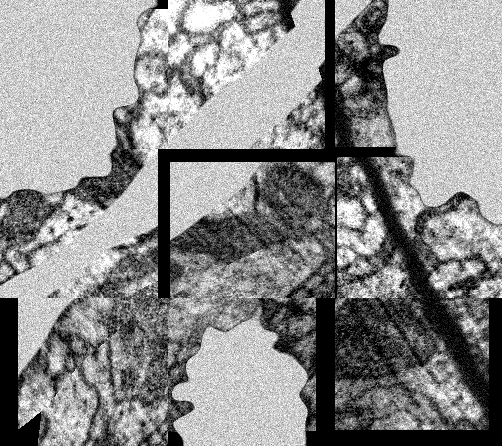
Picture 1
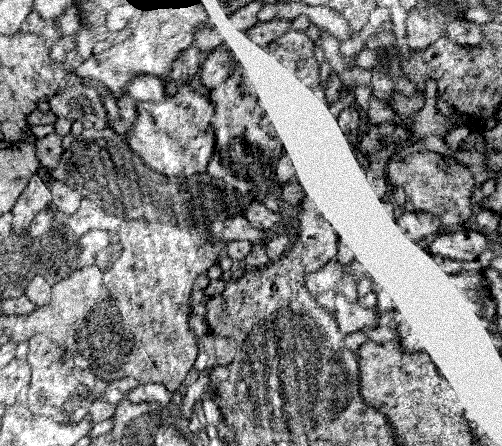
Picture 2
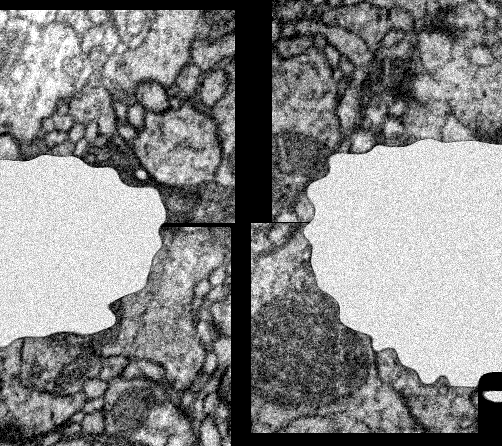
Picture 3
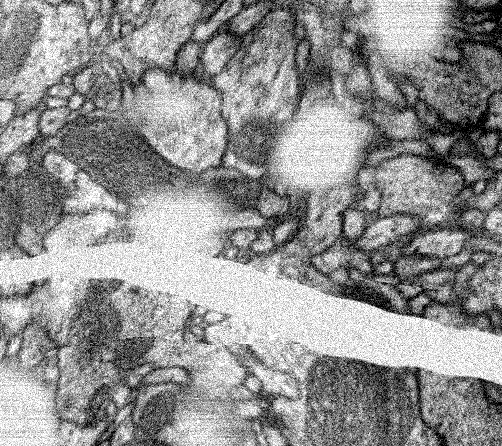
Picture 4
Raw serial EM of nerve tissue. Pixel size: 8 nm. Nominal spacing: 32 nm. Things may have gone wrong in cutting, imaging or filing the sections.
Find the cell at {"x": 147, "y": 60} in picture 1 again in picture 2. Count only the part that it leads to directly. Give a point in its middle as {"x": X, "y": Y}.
{"x": 148, "y": 89}

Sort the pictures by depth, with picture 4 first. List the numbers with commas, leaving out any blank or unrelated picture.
4, 2, 3, 1

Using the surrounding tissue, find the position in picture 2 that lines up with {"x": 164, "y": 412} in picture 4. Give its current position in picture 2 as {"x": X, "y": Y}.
{"x": 146, "y": 436}

